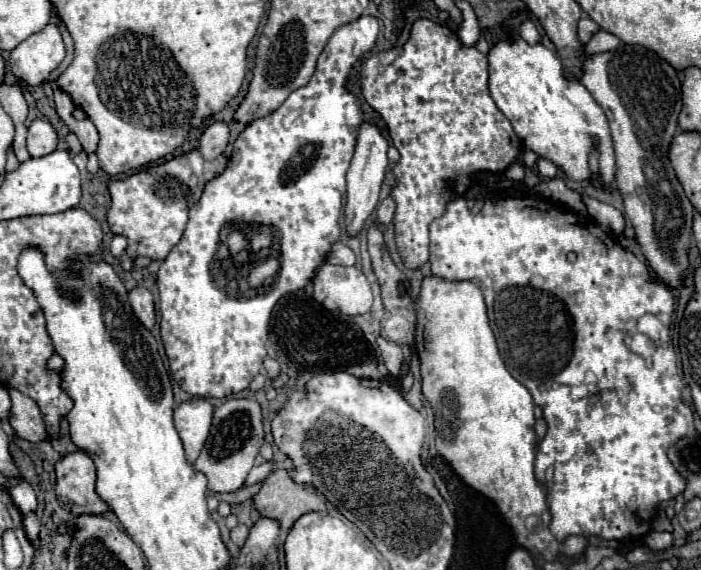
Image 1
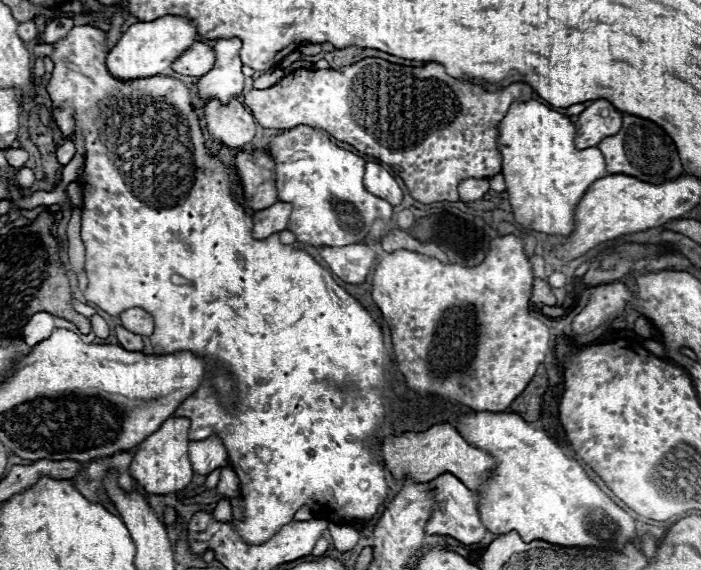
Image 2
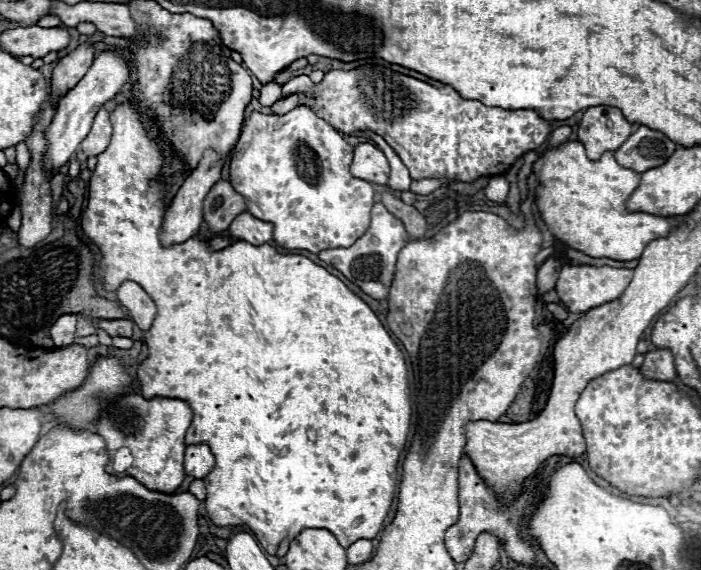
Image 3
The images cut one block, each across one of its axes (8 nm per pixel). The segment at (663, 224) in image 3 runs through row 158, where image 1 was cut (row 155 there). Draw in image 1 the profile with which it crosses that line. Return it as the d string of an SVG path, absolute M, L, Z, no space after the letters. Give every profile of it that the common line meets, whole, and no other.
M514 38L512 42L504 40L494 44L490 48L488 60L492 100L510 120L524 148L554 162L566 174L566 178L576 182L590 182L594 178L588 166L588 156L592 150L598 150L602 154L598 180L602 184L614 182L614 144L604 110L590 92L586 94L586 88L578 82L578 78L568 78L564 74L564 64L552 50L542 44L530 46L528 42Z

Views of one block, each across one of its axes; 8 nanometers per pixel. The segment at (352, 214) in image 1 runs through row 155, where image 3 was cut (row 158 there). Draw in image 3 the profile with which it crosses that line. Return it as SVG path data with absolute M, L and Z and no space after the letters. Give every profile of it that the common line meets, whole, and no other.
M358 144L354 148L354 162L350 164L350 172L356 178L386 184L390 176L390 164L380 148L372 144Z

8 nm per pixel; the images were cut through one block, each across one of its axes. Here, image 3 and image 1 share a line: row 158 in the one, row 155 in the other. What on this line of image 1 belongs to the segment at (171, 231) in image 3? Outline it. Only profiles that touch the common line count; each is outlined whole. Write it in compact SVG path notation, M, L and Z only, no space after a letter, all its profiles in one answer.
M214 122L210 128L204 130L198 150L202 154L204 160L214 160L216 156L220 156L228 144L228 126L226 122Z

